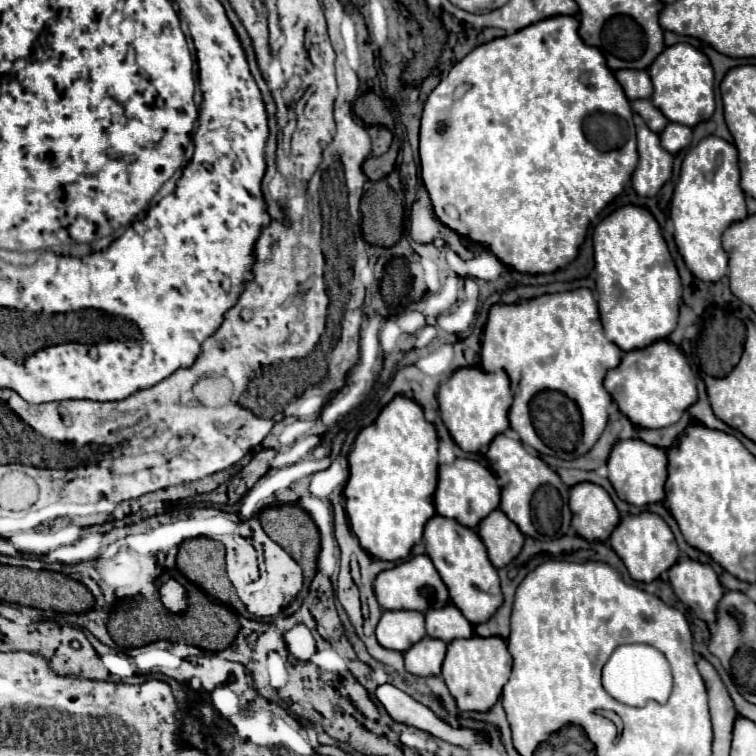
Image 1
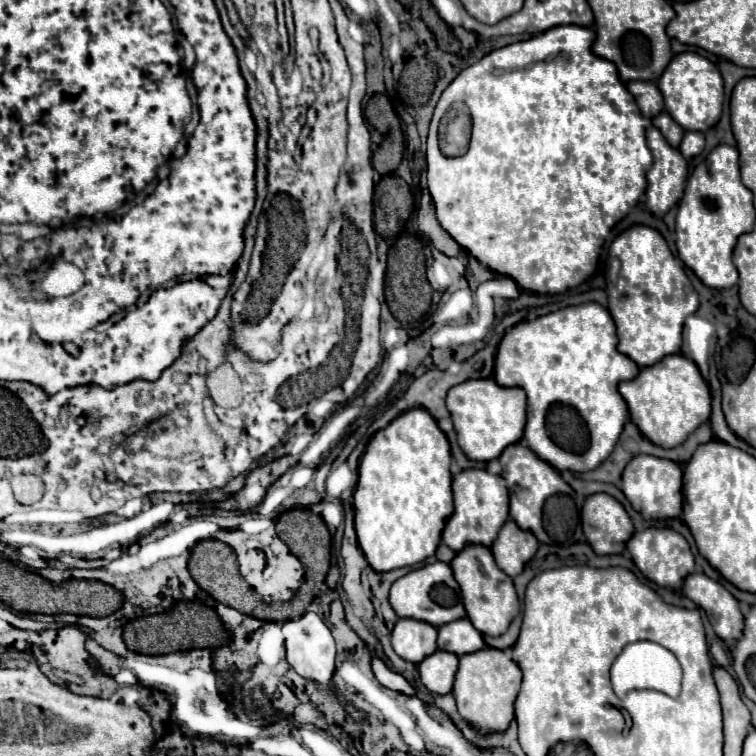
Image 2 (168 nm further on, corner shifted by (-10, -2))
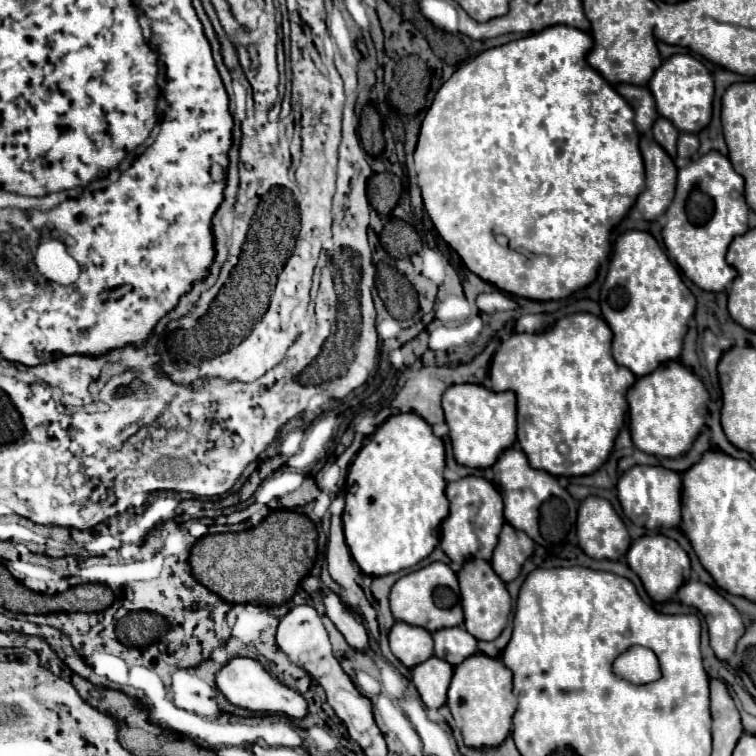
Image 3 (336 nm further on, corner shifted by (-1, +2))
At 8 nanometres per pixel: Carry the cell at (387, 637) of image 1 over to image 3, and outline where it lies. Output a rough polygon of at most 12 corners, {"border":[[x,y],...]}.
{"border":[[397,621],[389,633],[393,655],[415,667],[433,655],[423,627]]}

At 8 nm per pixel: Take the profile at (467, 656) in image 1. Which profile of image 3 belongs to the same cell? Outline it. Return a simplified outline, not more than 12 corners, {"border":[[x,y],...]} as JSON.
{"border":[[479,651],[455,665],[447,707],[467,745],[499,745],[517,697]]}

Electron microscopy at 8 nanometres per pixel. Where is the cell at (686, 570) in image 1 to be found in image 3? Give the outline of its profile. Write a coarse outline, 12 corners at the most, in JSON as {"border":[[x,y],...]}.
{"border":[[685,581],[677,595],[707,621],[715,655],[727,661],[745,633],[739,611],[713,587]]}

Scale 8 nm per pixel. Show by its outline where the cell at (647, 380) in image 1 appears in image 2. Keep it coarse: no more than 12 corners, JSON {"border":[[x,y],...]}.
{"border":[[668,355],[620,383],[630,419],[658,447],[710,417],[696,363]]}

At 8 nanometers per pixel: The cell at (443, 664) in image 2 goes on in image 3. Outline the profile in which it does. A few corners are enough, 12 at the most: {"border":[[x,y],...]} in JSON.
{"border":[[435,655],[411,669],[423,703],[447,701],[453,665]]}

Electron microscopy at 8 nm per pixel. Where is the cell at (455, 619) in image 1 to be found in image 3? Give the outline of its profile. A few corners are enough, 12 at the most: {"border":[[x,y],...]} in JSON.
{"border":[[463,627],[433,633],[435,655],[457,665],[477,651]]}

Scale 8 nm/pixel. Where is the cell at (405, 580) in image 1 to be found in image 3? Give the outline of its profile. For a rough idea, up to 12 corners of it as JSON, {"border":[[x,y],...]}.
{"border":[[431,563],[395,581],[397,621],[429,633],[463,623],[455,571]]}

